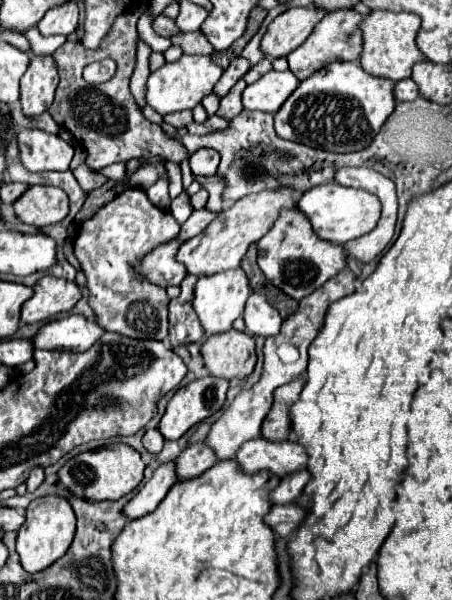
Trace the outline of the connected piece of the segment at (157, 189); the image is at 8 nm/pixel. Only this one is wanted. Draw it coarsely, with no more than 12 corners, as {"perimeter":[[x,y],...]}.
{"perimeter":[[160,178],[146,190],[149,200],[161,209],[170,207],[169,182]]}

